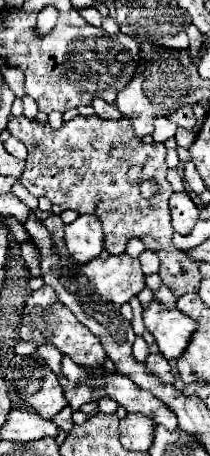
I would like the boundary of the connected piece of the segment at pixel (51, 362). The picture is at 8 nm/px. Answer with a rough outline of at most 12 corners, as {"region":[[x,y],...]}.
{"region":[[52,344],[38,346],[36,354],[54,374],[60,374],[62,352]]}

